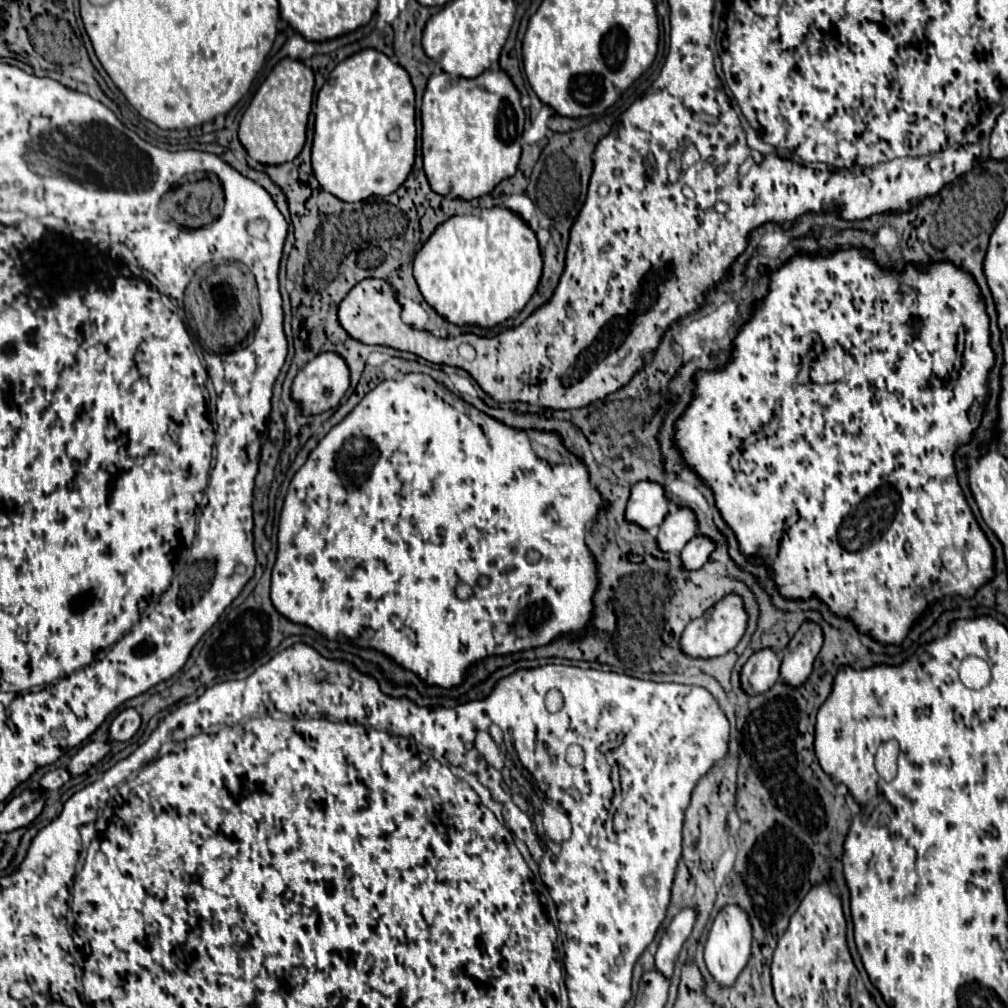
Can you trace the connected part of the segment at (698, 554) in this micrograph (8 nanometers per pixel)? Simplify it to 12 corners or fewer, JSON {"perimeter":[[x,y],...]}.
{"perimeter":[[696,534],[680,552],[684,568],[702,568],[716,542]]}

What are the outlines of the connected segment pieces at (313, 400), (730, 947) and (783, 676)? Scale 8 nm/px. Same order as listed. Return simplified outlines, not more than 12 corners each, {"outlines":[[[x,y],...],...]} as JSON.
{"outlines":[[[324,352],[300,370],[292,398],[304,414],[326,412],[350,386],[340,354]],[[724,906],[704,948],[710,974],[732,986],[750,958],[752,924]],[[802,622],[780,652],[780,680],[800,686],[822,648],[822,628]]]}

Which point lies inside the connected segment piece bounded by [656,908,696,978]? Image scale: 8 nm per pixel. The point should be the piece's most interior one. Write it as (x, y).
(680, 928)

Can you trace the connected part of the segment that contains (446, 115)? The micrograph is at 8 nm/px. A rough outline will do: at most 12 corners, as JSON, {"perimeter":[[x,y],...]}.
{"perimeter":[[502,70],[438,72],[421,106],[434,192],[516,172],[524,108]]}

